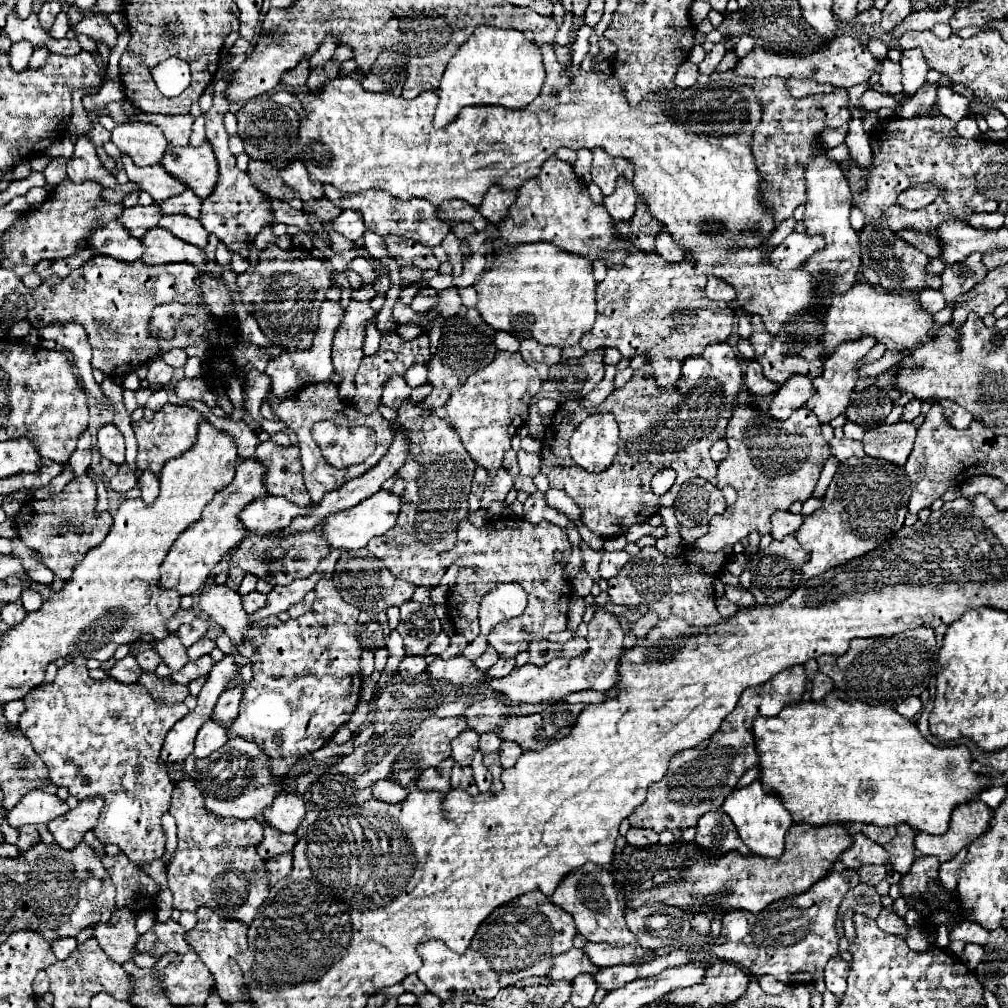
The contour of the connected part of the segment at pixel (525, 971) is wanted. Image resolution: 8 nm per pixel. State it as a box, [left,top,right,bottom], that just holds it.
[418,891,576,1001]

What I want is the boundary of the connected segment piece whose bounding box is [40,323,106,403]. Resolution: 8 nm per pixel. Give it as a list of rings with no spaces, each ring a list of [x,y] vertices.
[[[76,323],[48,325],[48,327],[40,329],[40,337],[56,341],[64,349],[68,349],[70,355],[74,357],[76,373],[80,377],[80,383],[82,383],[84,391],[90,397],[94,397],[98,403],[106,403],[106,395],[104,395],[102,387],[92,377],[92,365],[90,365],[92,351],[90,351],[90,343],[88,343],[88,337],[84,333],[84,327],[76,325]]]

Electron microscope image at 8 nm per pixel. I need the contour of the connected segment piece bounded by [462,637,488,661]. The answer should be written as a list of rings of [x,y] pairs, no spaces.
[[[478,637],[478,639],[474,639],[474,641],[462,651],[462,657],[468,657],[470,661],[476,661],[476,657],[480,657],[480,653],[484,653],[486,647],[488,647],[488,641],[482,639],[482,637]]]

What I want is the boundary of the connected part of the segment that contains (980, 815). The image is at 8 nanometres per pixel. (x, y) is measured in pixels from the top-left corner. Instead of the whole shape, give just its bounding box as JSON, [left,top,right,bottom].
[914,799,992,863]

